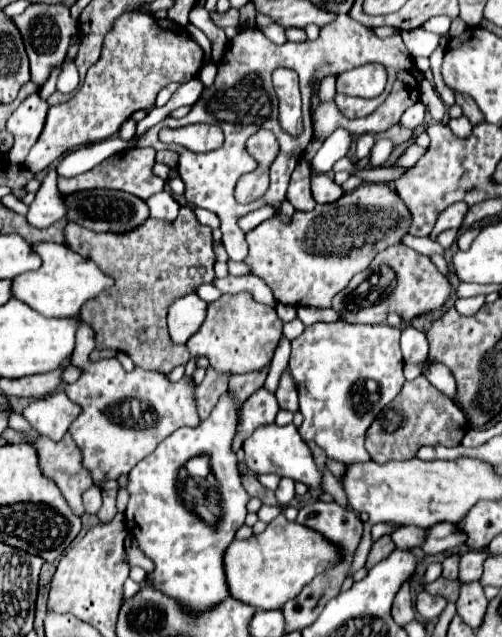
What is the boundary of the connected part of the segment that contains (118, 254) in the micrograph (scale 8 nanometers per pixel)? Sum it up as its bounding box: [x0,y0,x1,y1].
[64,207,214,373]

